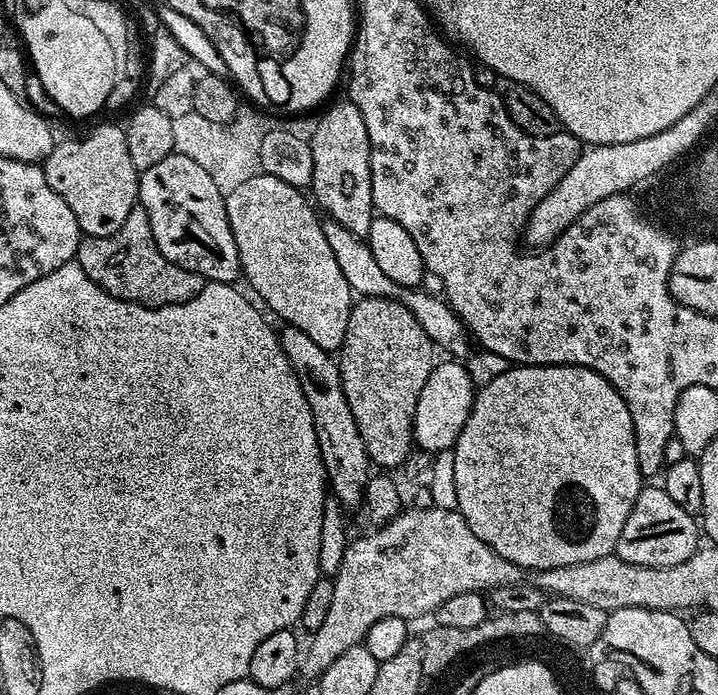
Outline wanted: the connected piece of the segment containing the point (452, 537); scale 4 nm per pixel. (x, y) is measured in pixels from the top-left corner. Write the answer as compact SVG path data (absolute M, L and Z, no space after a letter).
M409 507L383 527L351 541L342 566L332 580L334 599L322 626L311 633L298 665L301 673L319 678L350 646L363 644L366 630L382 618L415 621L415 616L435 613L446 598L467 592L487 593L507 584L519 584L522 570L499 556L470 530L464 515L450 508Z

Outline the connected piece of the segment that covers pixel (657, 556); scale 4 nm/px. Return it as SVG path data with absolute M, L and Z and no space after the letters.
M644 486L641 487L638 498L630 510L630 518L626 518L626 526L622 526L622 534L616 543L615 555L638 566L654 566L655 568L678 566L686 562L686 558L693 556L701 540L698 520L693 513L682 510L682 506L672 501L670 494L666 494L663 487Z

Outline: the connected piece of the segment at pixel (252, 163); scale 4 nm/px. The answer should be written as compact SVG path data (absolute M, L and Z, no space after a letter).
M254 106L240 110L230 123L213 122L194 111L176 118L172 120L173 151L193 158L214 179L219 192L227 195L247 179L261 173L261 140L272 122L258 111Z

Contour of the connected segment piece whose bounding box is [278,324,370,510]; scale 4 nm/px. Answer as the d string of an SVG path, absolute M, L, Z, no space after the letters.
M284 324L278 335L314 418L314 434L318 434L318 450L322 454L327 487L342 509L359 509L364 502L364 484L370 475L370 461L364 449L362 434L358 434L358 422L354 422L350 402L346 402L346 390L342 390L340 365L333 353L318 346L318 342L313 342L294 326Z

